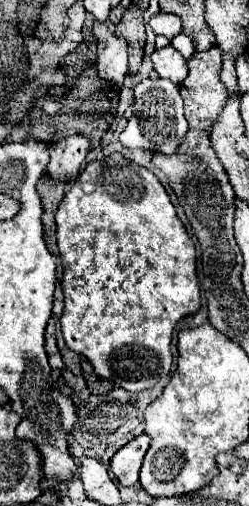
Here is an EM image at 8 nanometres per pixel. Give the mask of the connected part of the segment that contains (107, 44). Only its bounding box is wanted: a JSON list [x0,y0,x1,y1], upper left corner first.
[94,25,128,89]

